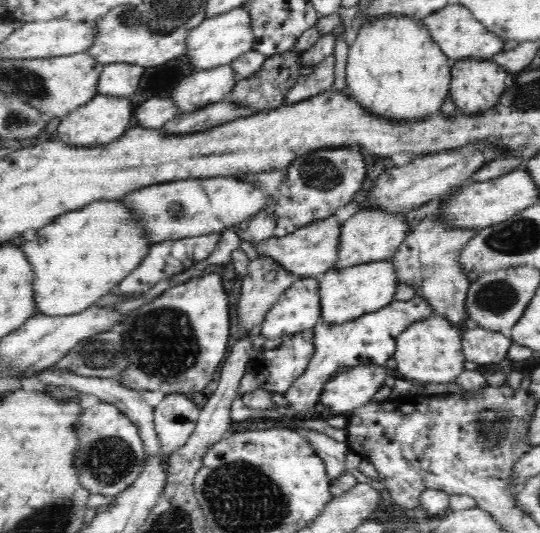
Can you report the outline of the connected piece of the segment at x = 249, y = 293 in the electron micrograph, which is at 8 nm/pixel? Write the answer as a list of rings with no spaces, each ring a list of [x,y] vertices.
[[[258,256],[250,261],[236,303],[238,327],[243,335],[263,323],[267,312],[296,279],[268,257]]]

